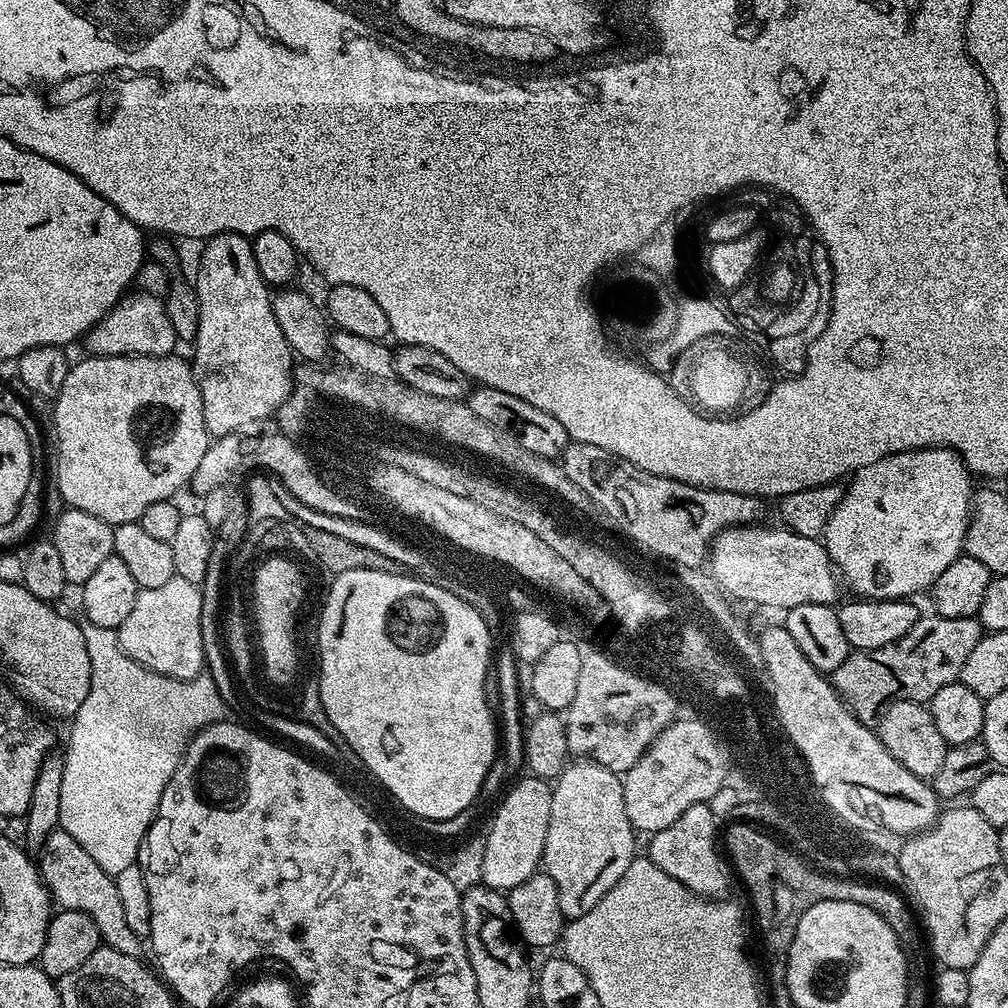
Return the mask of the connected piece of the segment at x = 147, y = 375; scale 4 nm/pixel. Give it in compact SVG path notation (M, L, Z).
M88 354L85 355L85 357L85 360L80 360L77 364L75 361L75 363L69 367L68 373L66 374L66 382L62 382L62 390L54 397L56 409L52 412L52 420L56 423L56 488L60 491L61 498L65 500L63 503L67 505L67 507L86 510L86 514L94 514L94 518L102 518L107 524L113 526L118 524L134 524L139 521L142 510L154 506L154 502L173 499L173 497L177 495L175 492L178 491L179 488L187 489L189 485L191 485L194 470L198 470L198 462L202 458L202 454L206 454L206 450L210 443L210 437L206 430L206 422L204 421L204 415L202 414L202 394L196 385L196 376L192 372L191 363L189 363L187 359L181 359L175 354L171 356L94 356Z

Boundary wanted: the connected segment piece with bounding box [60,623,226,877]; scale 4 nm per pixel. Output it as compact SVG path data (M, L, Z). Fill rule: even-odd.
M85 623L83 630L92 677L86 702L82 702L71 721L72 737L68 740L62 774L60 828L70 834L106 874L116 877L126 866L137 863L158 802L162 802L162 790L166 790L166 782L170 782L174 770L178 770L188 743L209 724L219 724L225 719L226 702L222 694L218 694L218 686L210 675L175 680L151 672L120 649L117 629Z

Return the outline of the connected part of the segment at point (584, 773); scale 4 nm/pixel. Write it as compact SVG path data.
M576 758L569 763L568 767L556 777L552 784L552 801L550 802L550 830L546 834L546 846L544 847L544 859L542 861L543 871L548 873L550 878L554 878L554 882L558 886L558 906L562 910L562 914L568 920L577 920L582 918L582 914L586 914L586 910L594 910L594 906L598 906L600 899L606 895L614 886L614 882L618 882L618 878L622 878L622 874L626 874L626 870L637 859L636 839L638 833L633 828L630 818L626 818L626 802L622 798L622 790L624 789L624 781L611 768L602 766L597 760L589 760L587 758Z

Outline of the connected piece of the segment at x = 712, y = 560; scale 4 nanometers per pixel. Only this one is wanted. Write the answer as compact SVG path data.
M755 524L724 529L715 537L709 549L708 568L722 591L735 601L742 600L785 611L804 604L833 605L839 601L840 580L823 543L820 540L803 538L783 526L768 528L766 524Z

